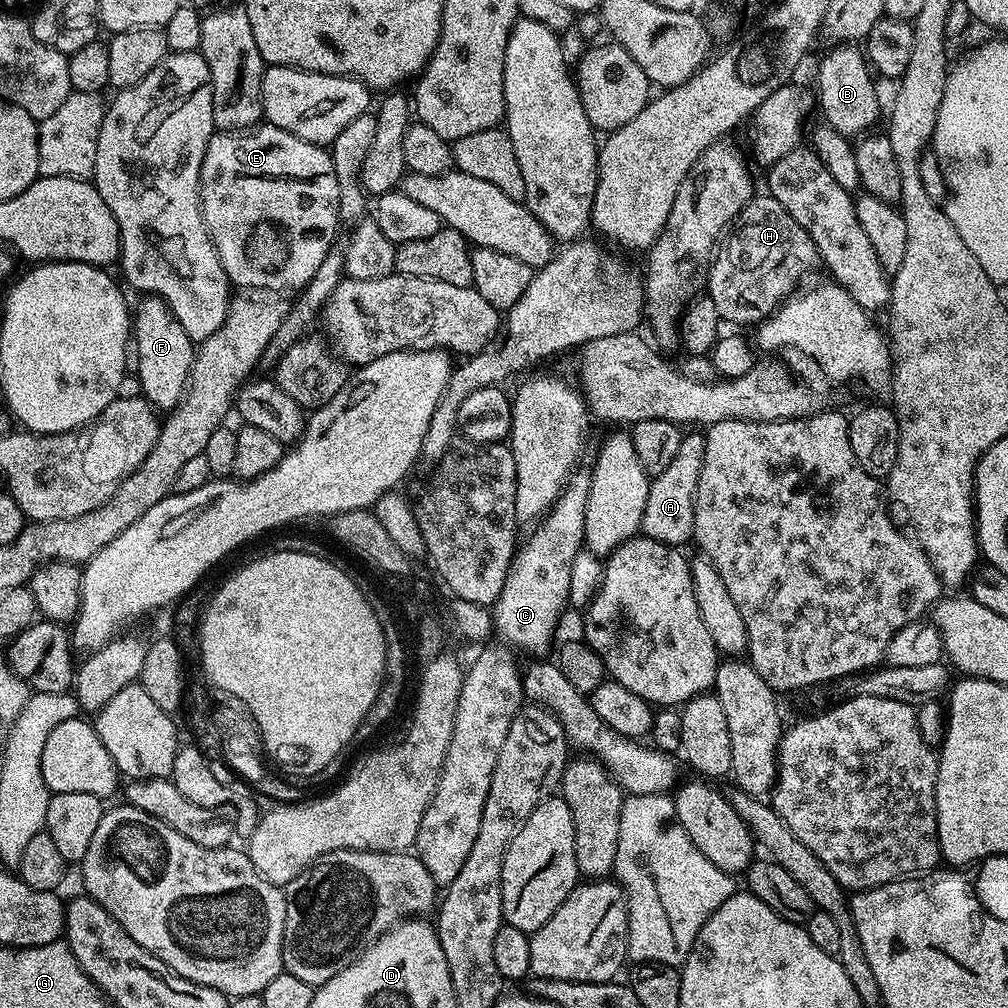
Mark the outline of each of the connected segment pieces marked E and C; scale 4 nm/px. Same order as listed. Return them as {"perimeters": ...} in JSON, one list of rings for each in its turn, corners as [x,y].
{"perimeters":[[[[261,122],[255,128],[247,130],[217,131],[210,138],[210,142],[206,146],[206,154],[202,158],[202,170],[200,171],[200,205],[206,222],[206,230],[211,239],[216,236],[216,228],[220,228],[220,224],[228,224],[228,220],[232,220],[232,252],[217,252],[217,254],[229,281],[235,287],[237,284],[240,290],[257,288],[260,291],[257,293],[268,294],[264,292],[276,292],[279,288],[293,288],[293,290],[305,288],[310,282],[310,278],[314,278],[318,266],[322,266],[322,258],[326,258],[328,251],[337,243],[336,224],[338,225],[340,220],[340,183],[338,182],[338,174],[334,174],[331,151],[319,144],[306,142],[302,138],[267,122]]],[[[573,475],[568,487],[560,491],[552,507],[529,531],[533,532],[528,541],[519,545],[508,568],[502,594],[491,609],[495,635],[500,635],[510,647],[529,652],[532,658],[543,657],[543,652],[552,644],[556,623],[564,612],[564,603],[572,588],[572,567],[576,564],[576,555],[582,552],[588,476],[580,475]]]]}

